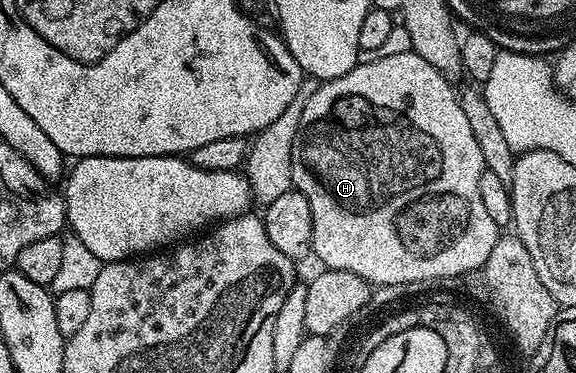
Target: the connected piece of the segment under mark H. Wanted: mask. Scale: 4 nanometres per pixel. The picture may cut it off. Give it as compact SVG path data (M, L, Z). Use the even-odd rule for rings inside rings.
M407 48L400 54L386 54L372 57L375 58L372 62L360 61L359 65L345 72L345 76L337 76L333 80L316 85L301 112L291 157L291 185L301 192L301 196L305 196L305 200L309 200L309 208L313 211L311 248L314 257L319 257L326 269L353 272L375 288L398 288L406 282L435 284L440 278L452 278L458 274L478 271L487 265L489 252L493 252L493 244L497 244L501 237L501 228L489 217L489 212L481 200L481 176L485 169L481 144L477 144L469 128L469 119L465 117L465 112L461 112L456 87L451 87L454 85L440 70L433 68L429 60L421 60L419 54Z

